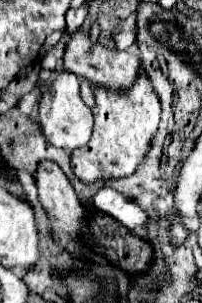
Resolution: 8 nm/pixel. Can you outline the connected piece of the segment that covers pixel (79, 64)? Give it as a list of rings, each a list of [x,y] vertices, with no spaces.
[[[80,31],[72,33],[66,53],[64,53],[64,67],[70,73],[74,73],[78,77],[86,77],[88,81],[92,81],[104,89],[114,89],[114,91],[130,89],[130,85],[134,85],[134,81],[138,79],[138,73],[140,73],[138,47],[134,45],[128,51],[116,51],[116,49],[106,49],[100,43],[96,43],[96,47],[90,51],[90,45],[92,45],[92,41],[88,35],[84,35]]]

